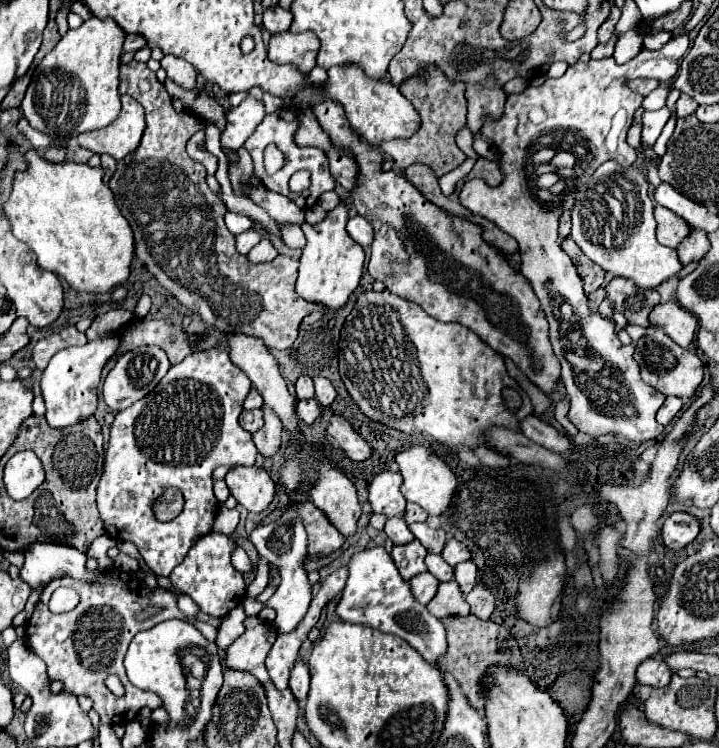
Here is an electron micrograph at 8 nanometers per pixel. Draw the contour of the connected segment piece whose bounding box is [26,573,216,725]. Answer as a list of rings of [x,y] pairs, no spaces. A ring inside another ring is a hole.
[[[134,573],[132,575],[106,575],[106,583],[76,583],[68,577],[52,581],[44,587],[40,601],[32,613],[32,617],[26,623],[26,637],[34,653],[46,663],[48,667],[48,679],[50,681],[60,681],[64,685],[62,691],[74,693],[74,695],[86,695],[94,703],[94,711],[98,711],[102,723],[116,725],[116,723],[128,723],[138,717],[138,711],[142,707],[158,709],[162,707],[162,699],[154,693],[142,691],[134,687],[126,673],[124,673],[124,655],[126,649],[132,641],[132,637],[138,631],[144,631],[148,627],[154,627],[160,619],[184,619],[192,623],[208,641],[216,639],[216,627],[206,625],[198,621],[196,617],[186,617],[178,611],[176,607],[176,597],[168,593],[166,589],[158,587],[156,591],[150,591],[142,579],[138,579]],[[58,587],[72,587],[80,595],[78,607],[74,607],[68,613],[52,613],[48,609],[48,599],[54,589]],[[156,607],[158,613],[146,621],[138,621],[136,615],[142,613],[142,609]],[[108,675],[118,675],[126,693],[124,697],[116,697],[108,687],[106,687],[106,677]]]

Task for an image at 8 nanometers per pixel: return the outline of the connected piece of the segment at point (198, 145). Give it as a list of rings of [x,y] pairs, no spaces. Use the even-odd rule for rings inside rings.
[[[198,131],[198,133],[192,135],[186,145],[188,149],[188,155],[192,159],[196,159],[198,163],[202,163],[208,171],[208,175],[214,175],[216,173],[216,167],[218,167],[218,157],[212,155],[206,147],[204,147],[204,131]]]

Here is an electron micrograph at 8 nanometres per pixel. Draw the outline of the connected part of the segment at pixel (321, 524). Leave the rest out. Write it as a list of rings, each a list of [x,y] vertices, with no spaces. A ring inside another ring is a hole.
[[[306,501],[296,505],[298,505],[298,515],[302,517],[302,523],[306,527],[308,541],[310,541],[308,553],[326,557],[344,545],[346,537],[338,533],[338,529],[326,519],[326,515],[314,503]]]

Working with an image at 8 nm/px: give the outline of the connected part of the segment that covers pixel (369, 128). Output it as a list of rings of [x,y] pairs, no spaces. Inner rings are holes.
[[[338,65],[328,71],[328,81],[324,87],[314,87],[314,89],[302,89],[302,93],[294,95],[296,103],[300,109],[308,109],[314,101],[322,101],[322,97],[330,97],[338,103],[342,103],[346,111],[346,119],[350,121],[350,127],[360,133],[360,137],[372,145],[380,147],[382,141],[392,141],[392,139],[406,139],[416,133],[420,125],[418,111],[414,105],[402,97],[402,93],[390,85],[390,81],[380,79],[374,81],[364,75],[364,71],[358,65]]]

